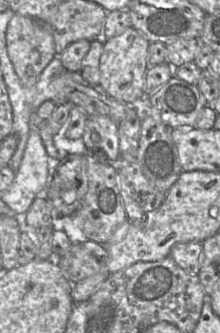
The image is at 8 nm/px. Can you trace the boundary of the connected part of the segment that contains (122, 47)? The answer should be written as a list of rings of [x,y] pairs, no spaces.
[[[133,27],[121,35],[104,39],[98,87],[111,98],[126,103],[142,104],[147,97],[144,92],[144,82],[146,71],[150,67],[148,64],[150,42]]]

